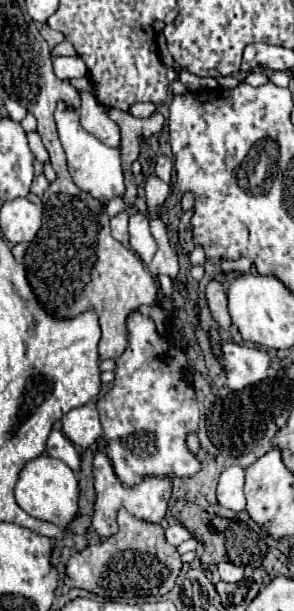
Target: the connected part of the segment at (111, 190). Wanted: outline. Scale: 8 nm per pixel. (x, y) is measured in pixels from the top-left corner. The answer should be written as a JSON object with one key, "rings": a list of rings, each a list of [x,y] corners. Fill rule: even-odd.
{"rings":[[[59,101],[59,105],[57,105],[55,123],[57,123],[57,133],[59,133],[59,139],[61,139],[61,145],[63,145],[65,155],[67,155],[67,169],[69,169],[75,185],[79,189],[91,193],[101,203],[107,203],[113,195],[123,195],[125,185],[123,185],[123,171],[121,171],[119,149],[107,147],[97,137],[87,133],[81,127],[79,111],[71,109],[65,101]]]}

